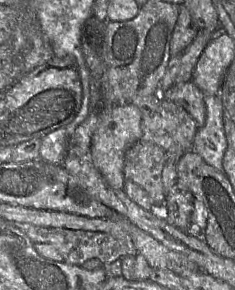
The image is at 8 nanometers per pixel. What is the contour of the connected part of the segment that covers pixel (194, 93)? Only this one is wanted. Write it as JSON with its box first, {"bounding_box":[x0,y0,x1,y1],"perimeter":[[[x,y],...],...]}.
{"bounding_box":[162,80,206,129],"perimeter":[[[193,80],[174,84],[162,93],[162,97],[182,106],[194,119],[197,129],[204,126],[206,122],[204,94]]]}

